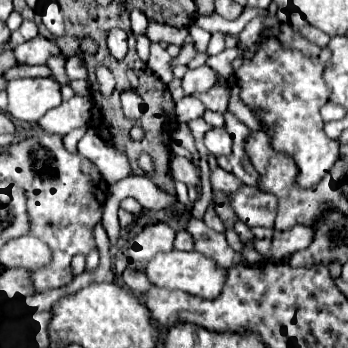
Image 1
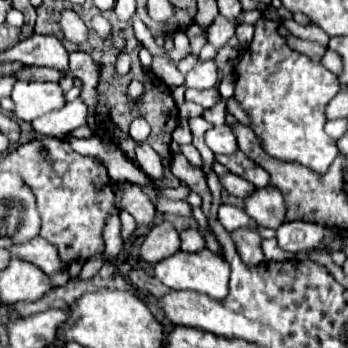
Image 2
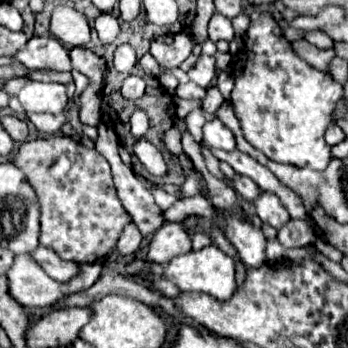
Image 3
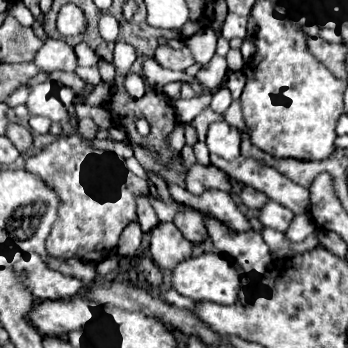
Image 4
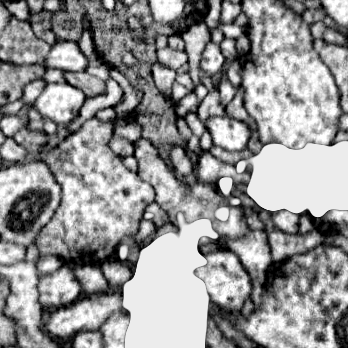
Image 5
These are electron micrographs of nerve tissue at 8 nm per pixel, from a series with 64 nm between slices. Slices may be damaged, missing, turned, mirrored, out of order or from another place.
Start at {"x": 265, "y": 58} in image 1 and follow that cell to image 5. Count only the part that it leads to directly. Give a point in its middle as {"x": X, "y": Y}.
{"x": 296, "y": 104}

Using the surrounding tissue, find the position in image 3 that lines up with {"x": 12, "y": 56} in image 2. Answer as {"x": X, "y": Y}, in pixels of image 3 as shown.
{"x": 9, "y": 58}

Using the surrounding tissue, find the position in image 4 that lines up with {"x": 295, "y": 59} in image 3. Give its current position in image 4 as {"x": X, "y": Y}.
{"x": 300, "y": 55}

